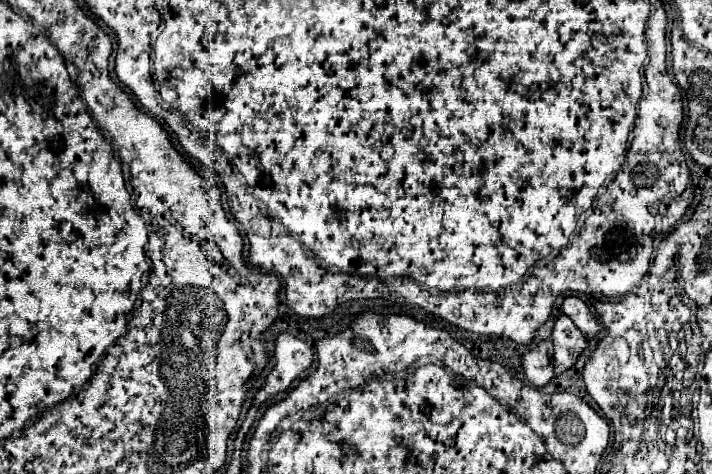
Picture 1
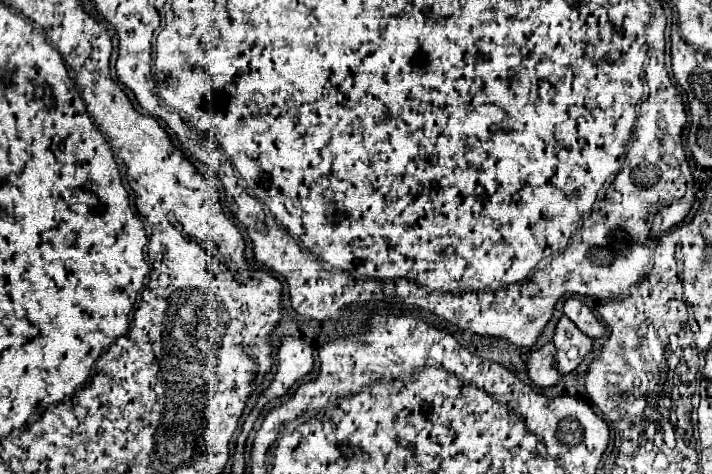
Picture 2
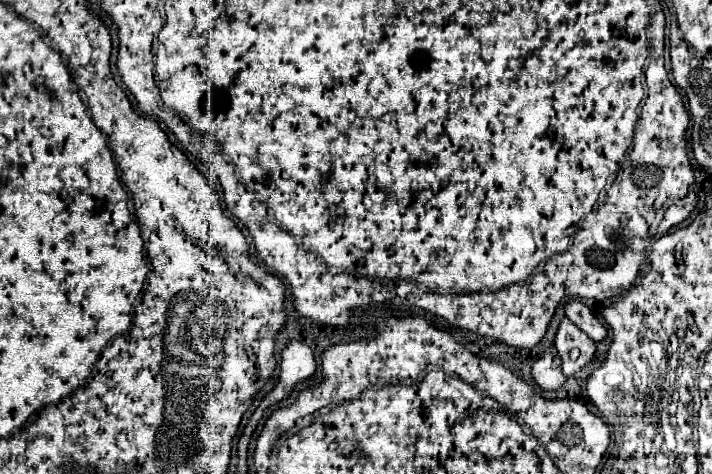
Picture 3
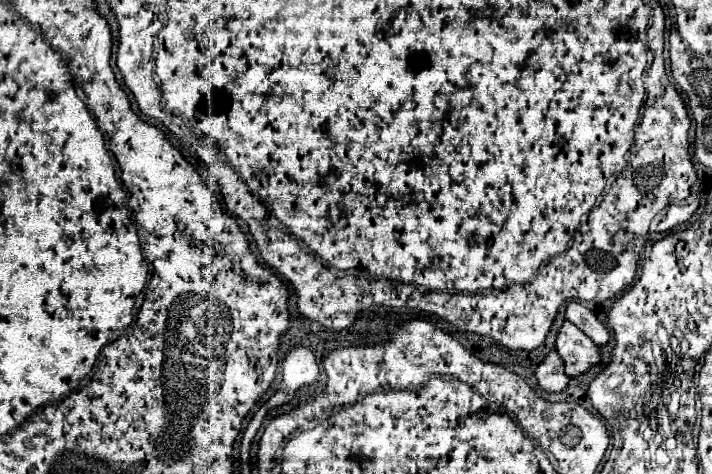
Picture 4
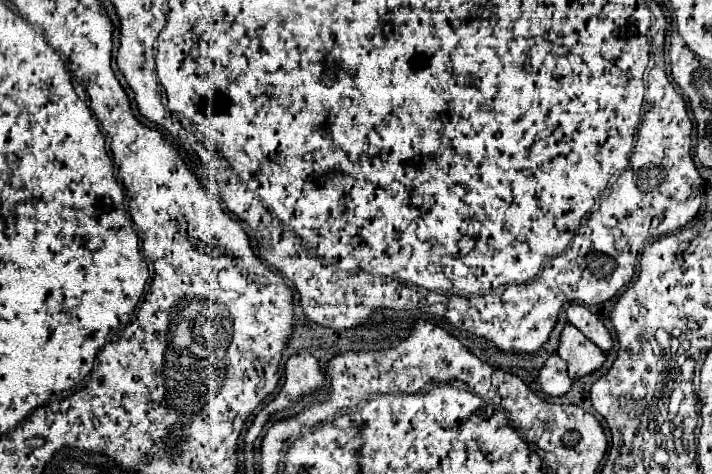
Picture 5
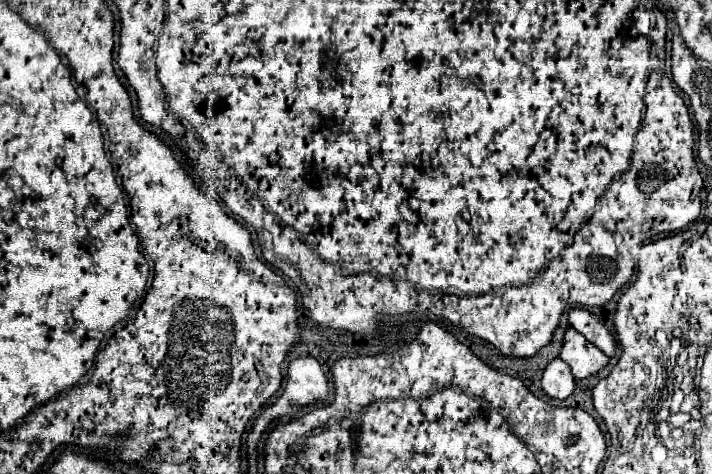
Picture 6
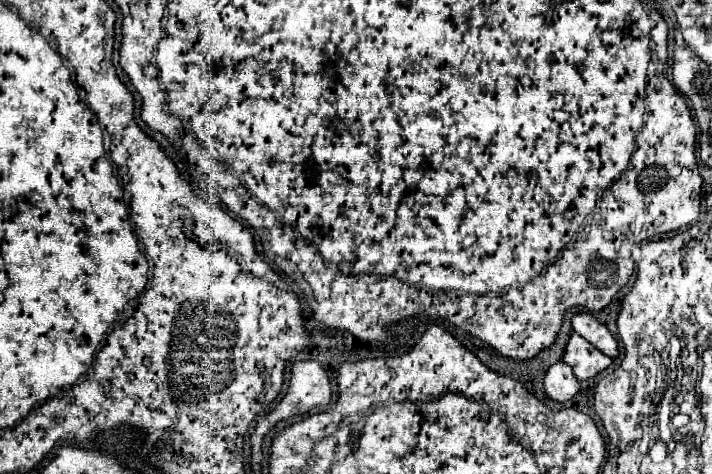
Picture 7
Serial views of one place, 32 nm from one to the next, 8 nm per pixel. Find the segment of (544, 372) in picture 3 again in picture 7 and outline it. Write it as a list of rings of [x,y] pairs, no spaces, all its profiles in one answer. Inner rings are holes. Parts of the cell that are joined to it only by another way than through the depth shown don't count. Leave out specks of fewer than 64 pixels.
[[[556,362],[544,378],[544,390],[556,402],[570,402],[580,392],[580,382],[568,364]]]

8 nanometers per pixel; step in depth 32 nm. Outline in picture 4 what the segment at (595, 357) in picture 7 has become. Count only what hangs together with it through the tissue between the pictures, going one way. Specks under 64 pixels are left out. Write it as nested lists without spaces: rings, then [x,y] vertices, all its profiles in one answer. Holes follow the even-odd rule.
[[[568,320],[564,322],[564,326],[558,334],[556,350],[566,364],[566,374],[570,378],[588,372],[592,366],[602,362],[600,348]]]

